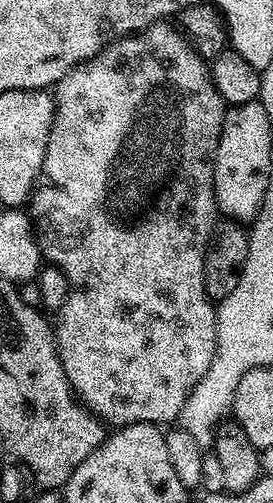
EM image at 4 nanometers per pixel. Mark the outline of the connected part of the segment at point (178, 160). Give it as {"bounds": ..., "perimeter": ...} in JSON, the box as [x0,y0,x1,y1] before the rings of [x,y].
{"bounds":[28,22,228,425],"perimeter":[[[170,22],[153,24],[143,32],[135,32],[133,36],[125,36],[110,44],[99,56],[93,56],[85,64],[64,74],[52,95],[54,121],[48,134],[42,175],[28,201],[28,212],[33,219],[38,248],[43,257],[57,268],[62,268],[70,283],[68,302],[64,302],[61,312],[56,316],[58,357],[64,366],[64,374],[74,389],[74,395],[107,425],[169,425],[181,417],[184,402],[188,402],[188,394],[192,394],[196,382],[208,374],[208,366],[212,366],[218,345],[218,313],[215,301],[206,292],[204,266],[218,212],[218,203],[214,200],[214,155],[228,105],[222,101],[214,83],[210,81],[207,61],[198,55],[185,35]]]}

